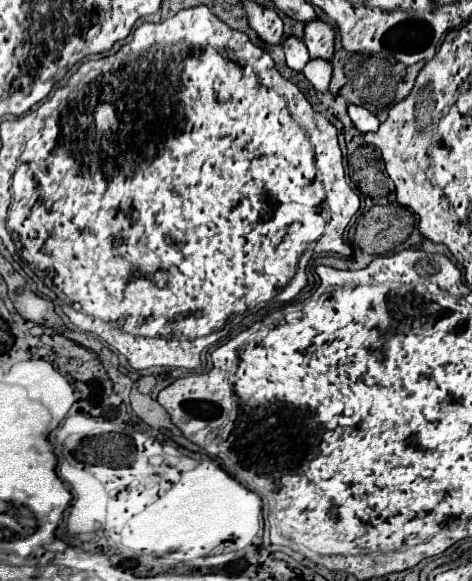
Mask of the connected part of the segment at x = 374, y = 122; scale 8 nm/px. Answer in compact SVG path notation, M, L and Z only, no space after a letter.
M348 105L348 115L352 119L352 123L356 125L356 129L360 133L370 133L370 131L378 131L380 121L376 119L376 115L372 115L366 107L358 107L358 105Z

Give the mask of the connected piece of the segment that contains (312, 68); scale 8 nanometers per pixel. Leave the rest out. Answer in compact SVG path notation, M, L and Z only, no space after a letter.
M312 59L304 67L304 77L314 85L318 93L326 93L332 81L332 65L324 59Z

